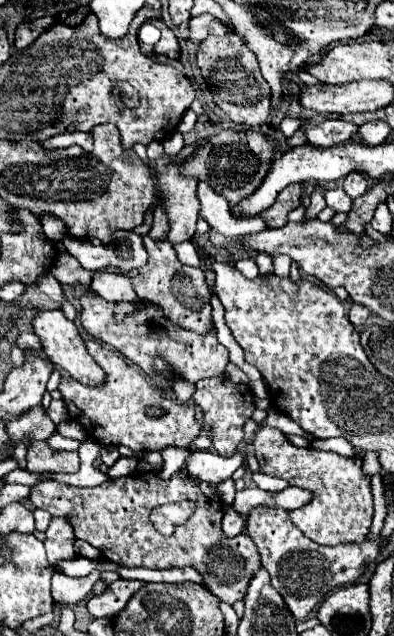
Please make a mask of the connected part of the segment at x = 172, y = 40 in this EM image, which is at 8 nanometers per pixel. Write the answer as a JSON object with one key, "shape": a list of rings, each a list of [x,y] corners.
{"shape":[[[152,19],[150,23],[156,25],[156,27],[162,31],[162,37],[160,37],[160,41],[158,41],[156,45],[148,45],[141,42],[140,49],[142,49],[142,53],[144,53],[144,55],[162,53],[162,55],[168,55],[168,57],[172,57],[172,59],[178,59],[180,47],[178,47],[178,39],[176,39],[174,31],[168,29],[168,27],[164,25],[164,21],[160,21],[160,19]]]}

